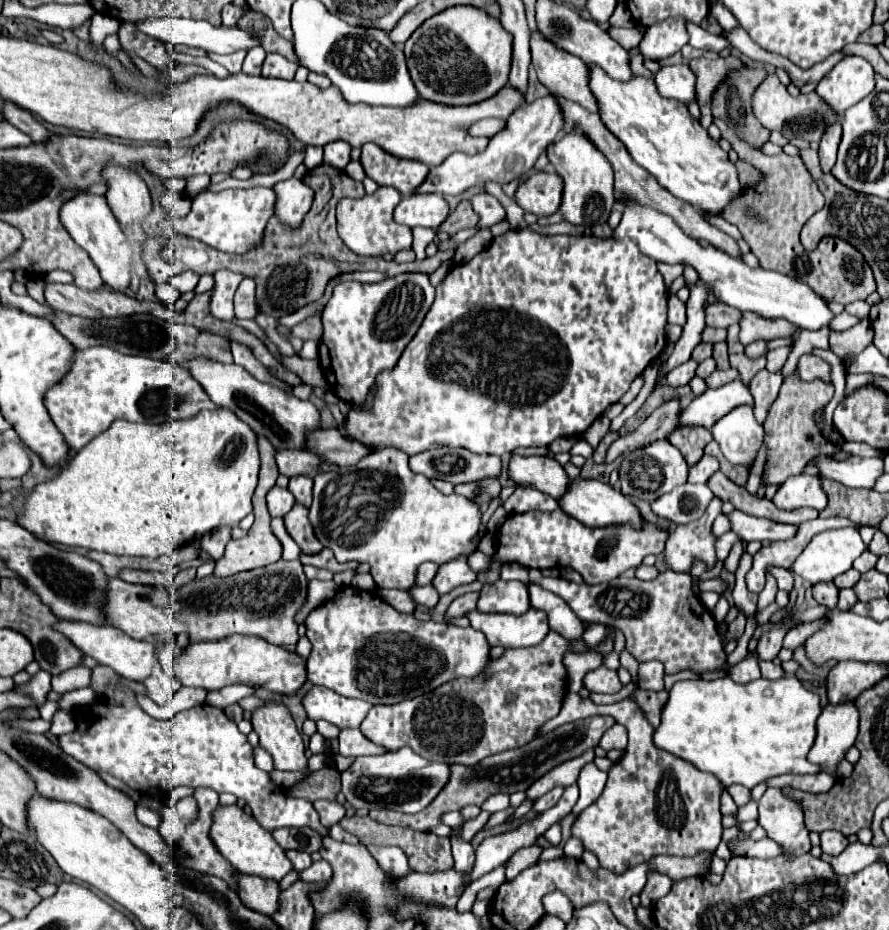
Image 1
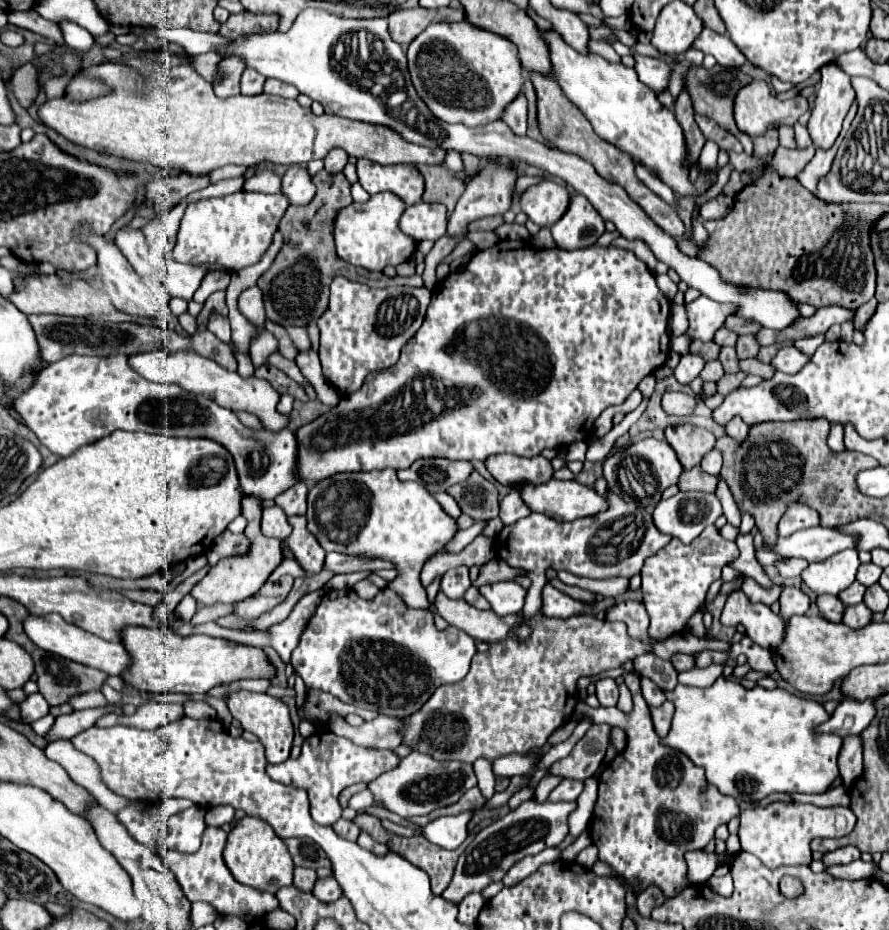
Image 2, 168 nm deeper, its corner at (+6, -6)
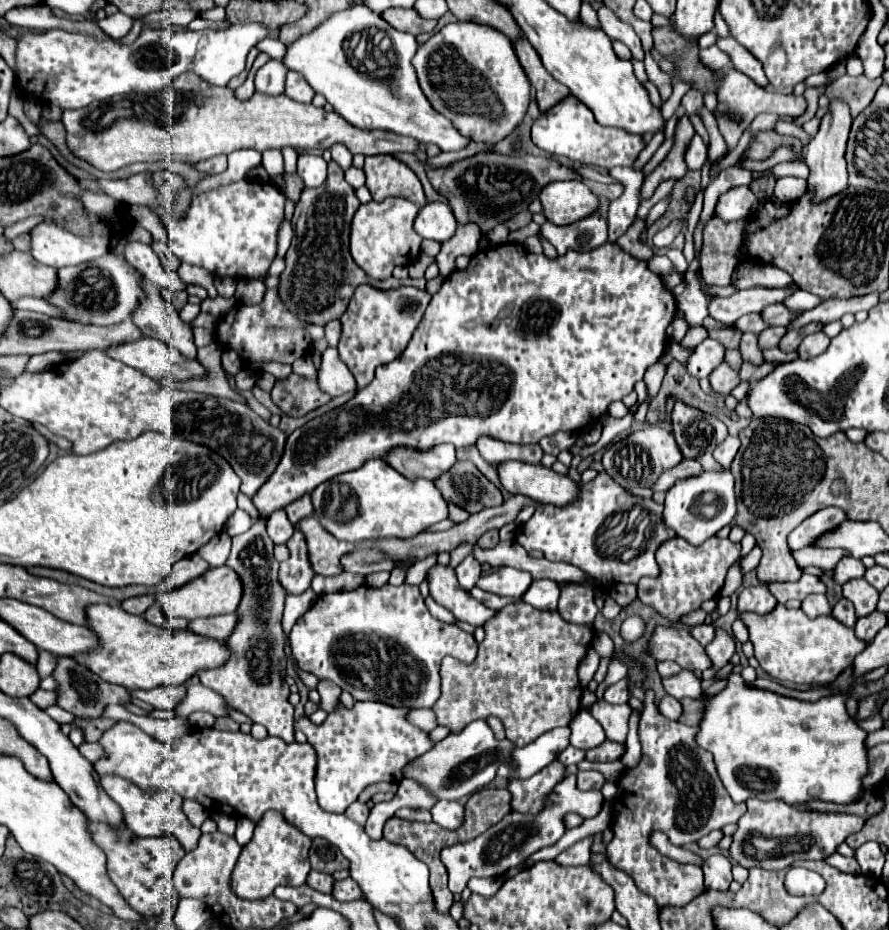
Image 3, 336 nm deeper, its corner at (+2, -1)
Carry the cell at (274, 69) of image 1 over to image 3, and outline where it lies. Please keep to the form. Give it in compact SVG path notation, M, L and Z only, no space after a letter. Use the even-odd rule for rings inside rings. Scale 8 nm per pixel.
M290 71L290 73L286 75L286 89L284 89L284 93L286 93L290 99L300 101L300 103L310 103L312 97L314 97L312 87L310 87L310 85L304 81L304 77L302 77L300 73L296 73L296 71Z

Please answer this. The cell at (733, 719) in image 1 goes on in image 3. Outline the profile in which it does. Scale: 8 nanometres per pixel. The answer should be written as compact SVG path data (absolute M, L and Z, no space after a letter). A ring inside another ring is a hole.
M692 671L666 677L662 679L662 685L668 695L678 700L692 698L702 701L704 715L698 723L696 741L702 749L714 755L718 777L734 803L756 797L762 801L782 799L790 805L804 803L808 799L824 799L846 805L858 799L860 777L866 773L866 731L850 719L844 707L844 695L830 695L818 701L798 701L766 689L754 689L738 673L730 673L726 687L716 695L706 695L700 687L700 679L694 677Z

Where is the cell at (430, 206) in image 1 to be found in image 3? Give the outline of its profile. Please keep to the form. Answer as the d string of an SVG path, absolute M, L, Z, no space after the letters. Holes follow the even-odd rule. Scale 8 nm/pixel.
M432 201L426 203L420 211L418 217L414 219L414 231L424 237L424 239L434 239L444 243L450 239L456 231L456 219L452 215L452 209L444 201Z

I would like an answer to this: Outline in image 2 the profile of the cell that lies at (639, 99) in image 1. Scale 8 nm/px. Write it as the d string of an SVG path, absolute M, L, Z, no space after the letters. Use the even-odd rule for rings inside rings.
M544 32L542 38L550 50L552 78L560 84L562 92L582 110L600 138L618 146L620 150L626 150L634 162L656 170L660 180L674 188L678 194L696 196L704 190L704 180L698 180L696 184L690 184L688 180L690 168L684 168L684 134L674 114L658 102L656 94L648 86L642 86L642 82L638 82L634 68L612 64L592 52L580 54L556 32Z

